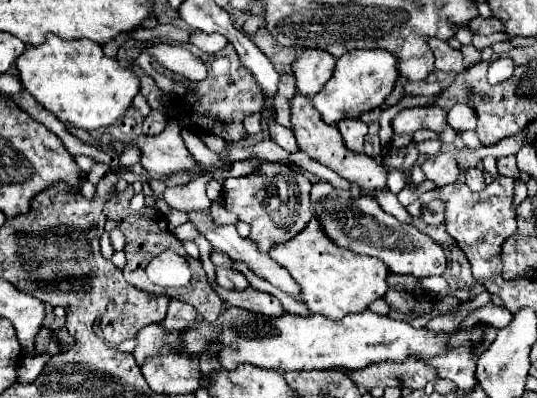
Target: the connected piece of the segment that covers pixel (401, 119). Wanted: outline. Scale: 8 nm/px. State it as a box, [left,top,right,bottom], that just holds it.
[393,106,455,142]

